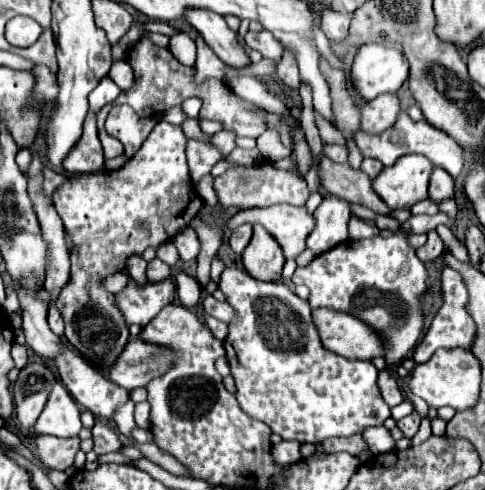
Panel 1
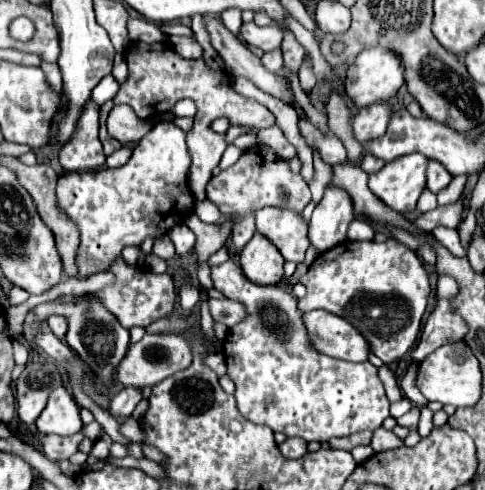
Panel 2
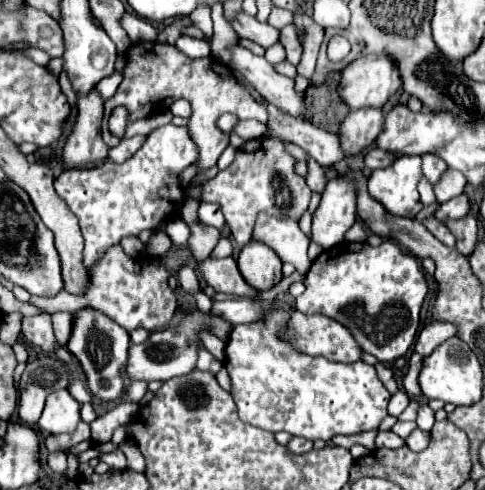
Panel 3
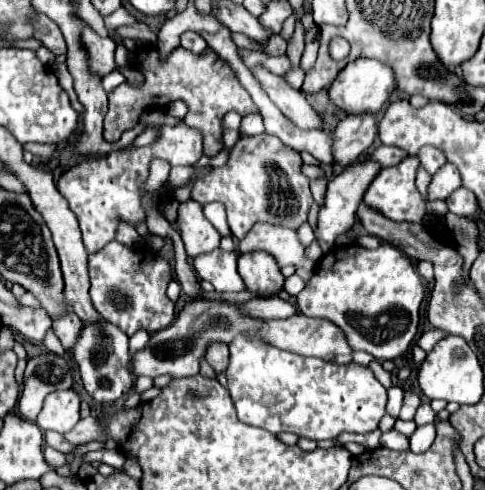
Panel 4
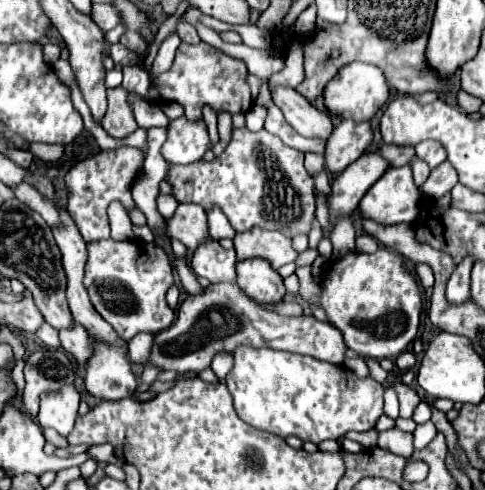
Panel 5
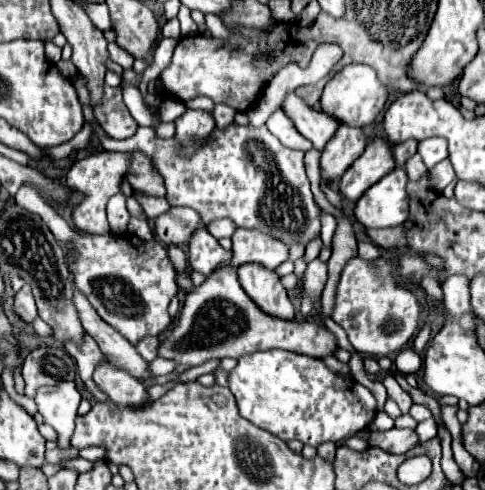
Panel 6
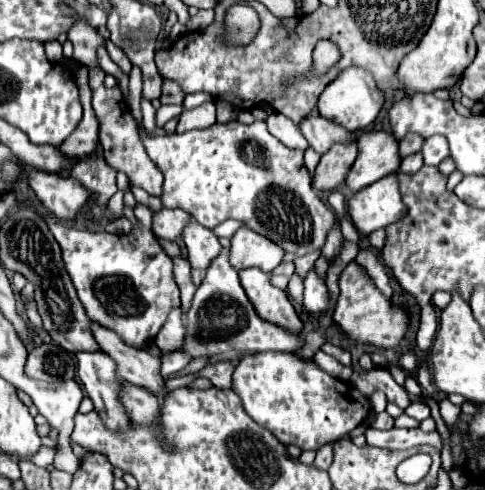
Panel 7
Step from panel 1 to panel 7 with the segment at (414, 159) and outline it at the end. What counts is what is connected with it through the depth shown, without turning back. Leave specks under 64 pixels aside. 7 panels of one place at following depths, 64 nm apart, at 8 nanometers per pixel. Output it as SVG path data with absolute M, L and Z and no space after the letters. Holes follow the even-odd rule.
M388 174L352 196L348 214L362 234L386 228L406 216L406 204L402 202L400 184L396 174Z

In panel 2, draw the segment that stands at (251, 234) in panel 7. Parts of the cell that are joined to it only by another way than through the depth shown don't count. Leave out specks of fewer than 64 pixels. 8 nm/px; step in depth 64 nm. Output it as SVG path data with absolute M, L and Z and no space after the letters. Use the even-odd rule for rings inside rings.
M262 208L254 214L256 230L262 232L276 244L284 260L302 262L308 250L308 222L302 212L294 212L288 208Z

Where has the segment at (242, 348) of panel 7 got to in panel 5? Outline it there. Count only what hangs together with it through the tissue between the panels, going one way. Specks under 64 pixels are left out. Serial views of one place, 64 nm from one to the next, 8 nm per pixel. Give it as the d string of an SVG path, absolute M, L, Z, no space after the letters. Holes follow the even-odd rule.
M212 284L204 294L188 296L184 300L184 304L178 308L174 324L154 336L150 358L142 366L174 370L176 374L200 372L210 366L210 360L216 352L226 350L232 354L236 344L286 350L332 364L342 364L348 350L342 332L328 322L320 322L312 314L302 314L298 318L278 316L244 296L244 292L236 284Z

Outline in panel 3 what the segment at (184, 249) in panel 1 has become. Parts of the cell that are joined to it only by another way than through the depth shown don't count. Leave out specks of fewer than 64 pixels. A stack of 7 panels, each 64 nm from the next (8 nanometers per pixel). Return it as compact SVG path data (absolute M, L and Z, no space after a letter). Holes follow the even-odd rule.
M176 218L166 224L166 234L174 240L176 246L186 246L188 238L190 238L190 228L182 218Z

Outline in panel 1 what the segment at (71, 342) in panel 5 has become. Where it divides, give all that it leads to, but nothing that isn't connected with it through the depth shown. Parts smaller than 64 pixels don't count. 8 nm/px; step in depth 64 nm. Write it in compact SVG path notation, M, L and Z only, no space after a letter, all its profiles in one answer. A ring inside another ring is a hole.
M52 298L52 300L50 300L50 312L48 312L48 324L50 324L52 332L56 332L58 336L62 336L64 324L62 324L62 316L60 316L60 312L58 312L58 306L56 306L56 302L54 302L54 300L56 300L56 298Z

